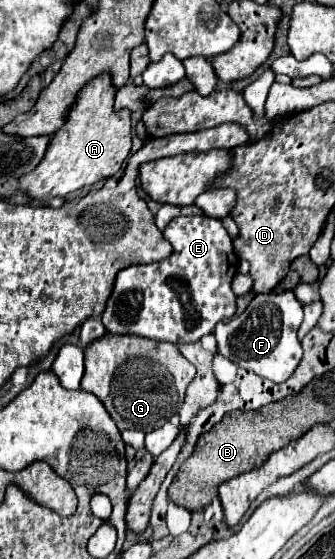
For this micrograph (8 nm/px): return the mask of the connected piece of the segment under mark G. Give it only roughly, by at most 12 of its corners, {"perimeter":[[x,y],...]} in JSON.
{"perimeter":[[106,333],[82,389],[120,431],[182,407],[196,367],[172,343]]}

